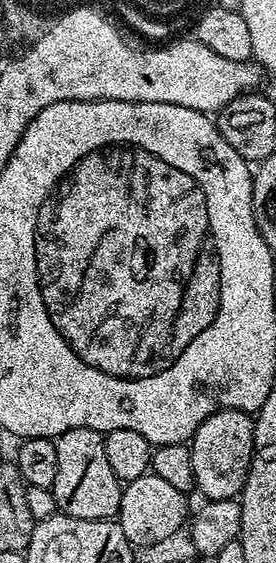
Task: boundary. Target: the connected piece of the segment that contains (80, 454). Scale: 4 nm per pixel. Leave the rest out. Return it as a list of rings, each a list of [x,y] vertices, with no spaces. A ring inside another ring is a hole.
[[[89,428],[66,430],[55,437],[58,450],[58,475],[51,486],[56,507],[63,515],[83,520],[110,520],[117,515],[122,482],[110,470],[104,445],[105,433]]]

